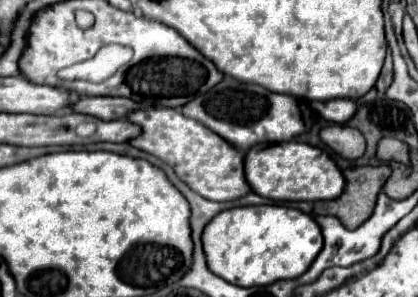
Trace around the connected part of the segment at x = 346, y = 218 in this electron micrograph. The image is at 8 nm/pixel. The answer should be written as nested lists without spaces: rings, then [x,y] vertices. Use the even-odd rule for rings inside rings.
[[[348,167],[342,175],[346,179],[344,193],[338,199],[314,203],[314,215],[334,215],[346,229],[356,229],[374,211],[376,195],[390,177],[390,167]]]

